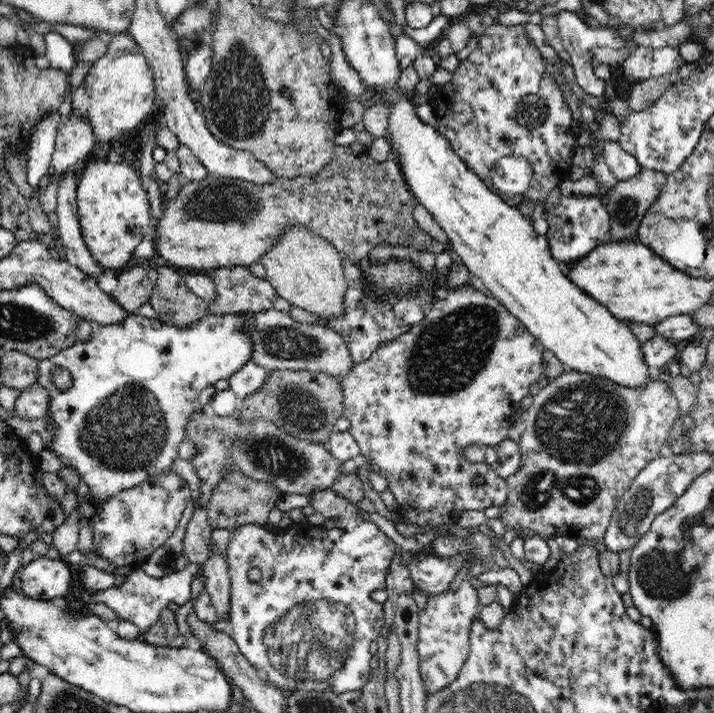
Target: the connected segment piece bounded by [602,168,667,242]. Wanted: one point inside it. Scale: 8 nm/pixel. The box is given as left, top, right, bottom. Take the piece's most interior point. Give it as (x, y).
(628, 202)

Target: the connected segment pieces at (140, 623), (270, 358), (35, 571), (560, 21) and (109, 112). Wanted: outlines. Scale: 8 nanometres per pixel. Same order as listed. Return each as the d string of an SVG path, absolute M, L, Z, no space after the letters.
M187 563L184 570L173 572L162 578L152 578L139 567L132 570L131 574L126 576L125 581L120 586L113 586L91 594L82 589L81 595L74 598L73 602L80 607L86 607L91 603L103 602L106 606L112 608L121 619L133 622L140 629L139 639L143 640L141 638L143 632L146 632L146 629L149 629L159 619L162 610L170 602L176 602L176 604L181 605L189 601L190 583L197 573L199 573L199 570L196 563Z
M276 309L255 313L246 311L246 313L252 315L252 321L256 324L256 328L253 329L251 333L255 352L255 354L252 354L252 356L254 356L252 360L256 364L262 366L262 368L267 368L267 370L270 371L276 369L306 370L310 372L322 371L322 373L328 373L332 375L332 377L342 380L355 365L355 362L352 362L350 358L346 343L342 340L342 337L324 323L318 325L304 325L290 318L288 313Z
M40 557L19 568L21 592L36 601L63 597L72 584L74 572L63 558Z
M559 12L556 17L556 24L558 25L559 34L562 39L562 44L564 48L568 51L570 55L570 64L574 68L576 75L576 82L578 86L590 94L590 96L600 96L604 93L606 88L606 81L599 79L594 75L594 68L592 64L591 53L593 49L599 51L601 46L610 46L610 47L624 47L626 46L626 38L630 36L635 31L644 31L644 30L633 30L631 26L627 24L618 24L617 31L612 29L607 29L606 27L600 26L599 28L588 27L584 21L578 17L576 13L562 13Z
M124 32L112 34L107 53L91 66L84 81L72 93L71 114L88 113L94 125L94 135L96 142L108 142L114 139L121 139L122 135L126 135L133 130L138 131L151 120L152 108L154 108L154 98L156 98L154 90L154 81L152 78L152 68L148 66L141 48L131 37L130 34L125 35Z

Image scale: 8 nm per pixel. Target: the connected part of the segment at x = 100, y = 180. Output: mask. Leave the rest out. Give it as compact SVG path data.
M91 156L85 162L85 165L79 167L79 181L77 184L77 213L83 240L89 253L92 254L94 261L102 271L108 269L115 272L129 262L135 254L135 248L142 242L148 226L150 226L150 202L148 194L144 190L138 171L131 166L131 159L114 161L99 160Z

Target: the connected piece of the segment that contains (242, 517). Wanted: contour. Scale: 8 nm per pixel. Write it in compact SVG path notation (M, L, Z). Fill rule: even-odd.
M229 473L218 484L218 488L212 492L210 501L207 502L205 508L213 529L236 528L248 523L262 525L267 522L270 510L276 508L281 496L282 493L277 492L276 488L270 484L249 480L249 478L242 477L240 473Z

